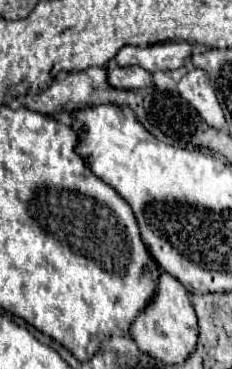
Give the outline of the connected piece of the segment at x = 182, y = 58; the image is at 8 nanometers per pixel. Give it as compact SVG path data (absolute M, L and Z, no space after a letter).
M156 43L148 47L126 45L118 51L116 63L120 67L138 65L148 73L170 71L184 67L186 59L192 55L192 43Z

